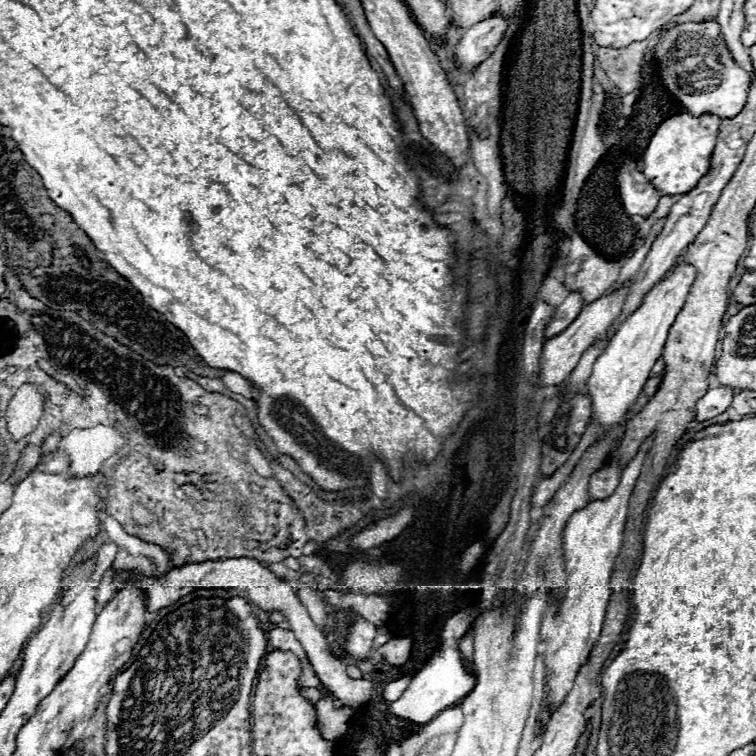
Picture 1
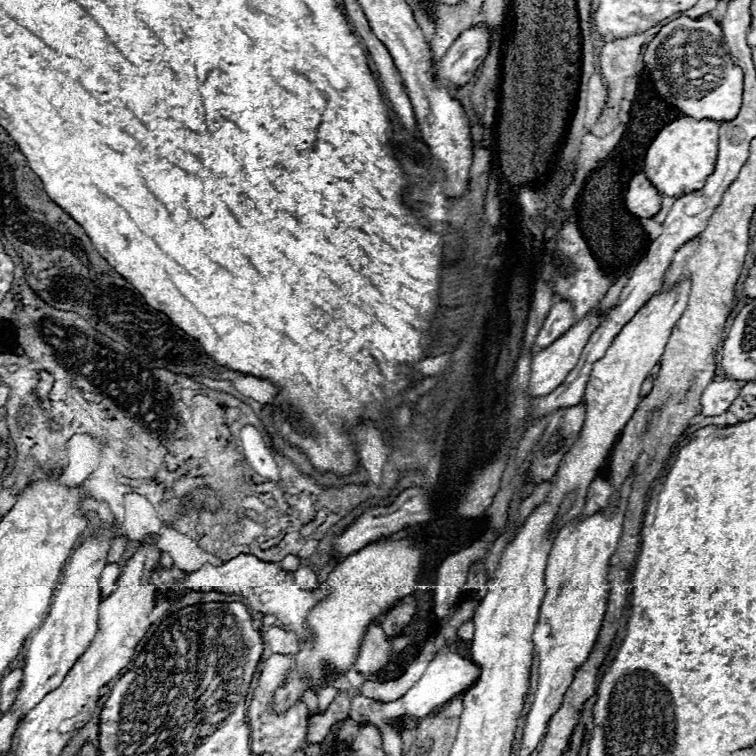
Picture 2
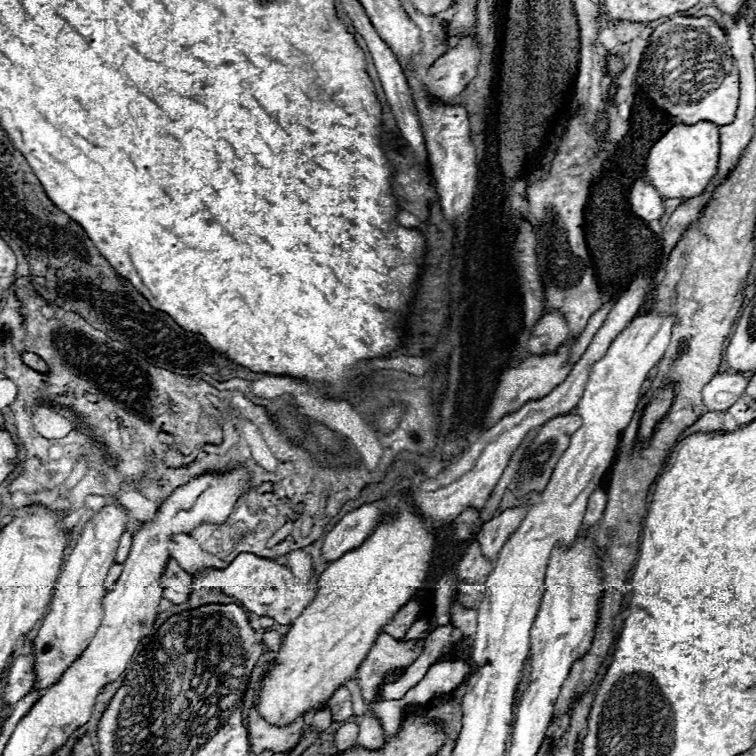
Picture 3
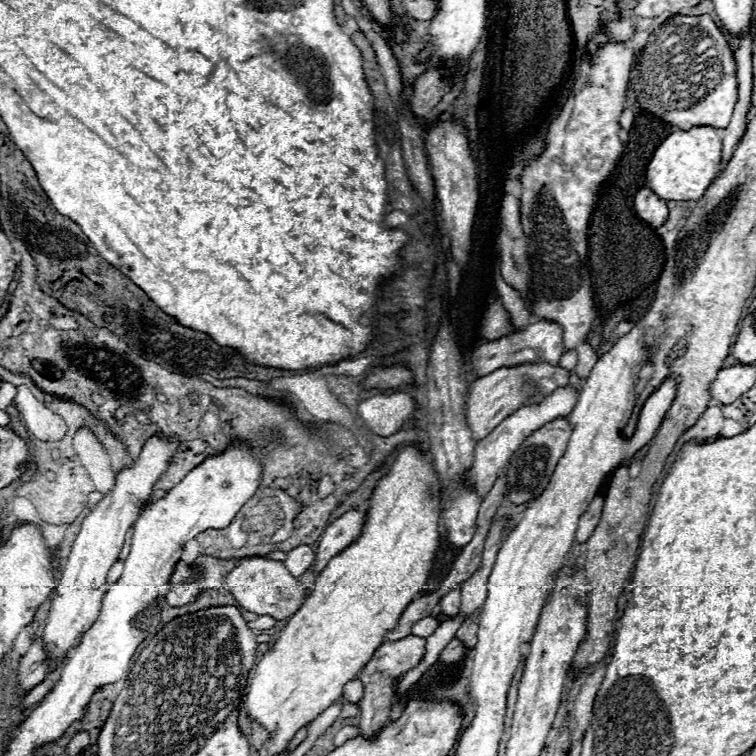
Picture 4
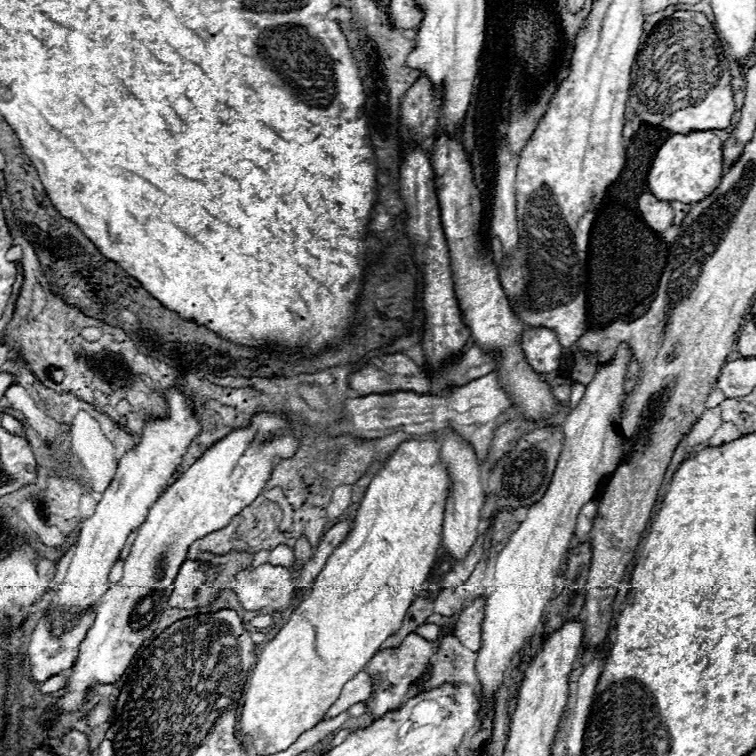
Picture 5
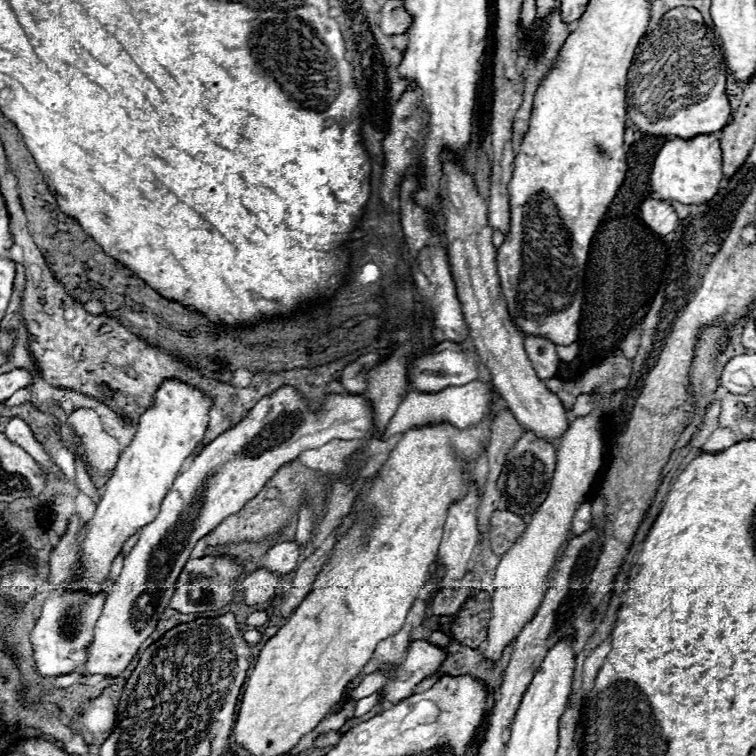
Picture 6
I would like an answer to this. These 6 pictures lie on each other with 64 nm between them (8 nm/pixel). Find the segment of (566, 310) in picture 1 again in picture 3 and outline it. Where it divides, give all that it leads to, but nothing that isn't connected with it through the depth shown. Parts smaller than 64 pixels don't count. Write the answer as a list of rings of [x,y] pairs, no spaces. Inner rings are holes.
[[[550,312],[550,314],[544,314],[534,330],[532,330],[532,336],[528,338],[528,344],[526,344],[526,352],[530,356],[542,356],[542,354],[552,354],[556,352],[568,338],[568,326],[566,326],[566,320],[560,312]]]

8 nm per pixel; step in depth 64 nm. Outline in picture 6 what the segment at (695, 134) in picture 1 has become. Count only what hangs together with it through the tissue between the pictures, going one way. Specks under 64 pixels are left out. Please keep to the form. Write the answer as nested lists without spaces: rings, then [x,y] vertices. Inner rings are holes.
[[[700,134],[692,140],[668,140],[652,166],[650,188],[658,200],[676,200],[682,204],[702,204],[714,198],[722,184],[722,148],[714,134]]]

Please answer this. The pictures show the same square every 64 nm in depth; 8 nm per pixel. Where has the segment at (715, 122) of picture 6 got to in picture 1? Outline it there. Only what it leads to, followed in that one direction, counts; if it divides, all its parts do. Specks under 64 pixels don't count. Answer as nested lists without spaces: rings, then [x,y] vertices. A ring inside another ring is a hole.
[[[716,20],[684,22],[666,30],[652,54],[664,88],[694,116],[714,114],[718,118],[734,118],[746,104],[750,76],[728,52]]]

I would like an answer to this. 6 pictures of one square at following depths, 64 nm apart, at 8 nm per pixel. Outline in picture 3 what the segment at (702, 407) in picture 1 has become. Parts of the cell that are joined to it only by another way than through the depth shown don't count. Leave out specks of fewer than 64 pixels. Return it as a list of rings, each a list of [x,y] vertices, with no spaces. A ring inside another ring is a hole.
[[[742,372],[716,374],[702,390],[706,408],[720,412],[730,408],[744,394],[750,378],[752,374],[742,374]]]

